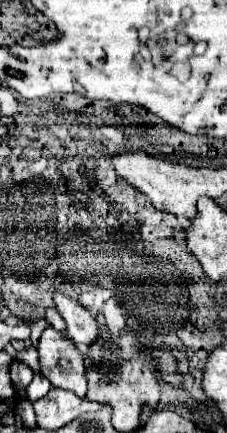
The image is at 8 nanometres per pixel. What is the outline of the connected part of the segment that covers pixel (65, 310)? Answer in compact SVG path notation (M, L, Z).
M55 291L53 301L55 301L55 309L67 323L67 335L73 339L73 343L77 347L79 345L89 347L99 335L95 317L77 299L71 299L61 291Z

